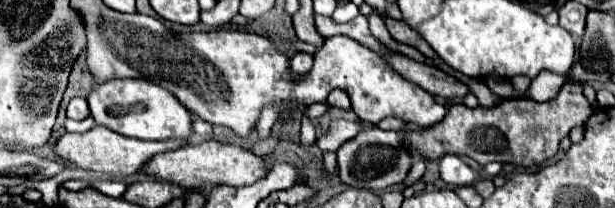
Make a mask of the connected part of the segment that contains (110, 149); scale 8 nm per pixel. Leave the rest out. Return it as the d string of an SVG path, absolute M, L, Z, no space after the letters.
M94 126L88 132L82 134L70 134L66 132L58 142L56 142L56 152L64 158L68 158L70 162L74 162L80 168L86 170L94 170L94 172L108 172L114 176L122 176L122 174L134 174L138 170L144 168L144 164L150 160L150 156L156 156L158 152L166 152L166 150L174 150L180 146L186 146L194 140L164 140L164 142L146 142L146 140L138 140L138 138L128 138L122 136L118 132L112 132L104 126Z

